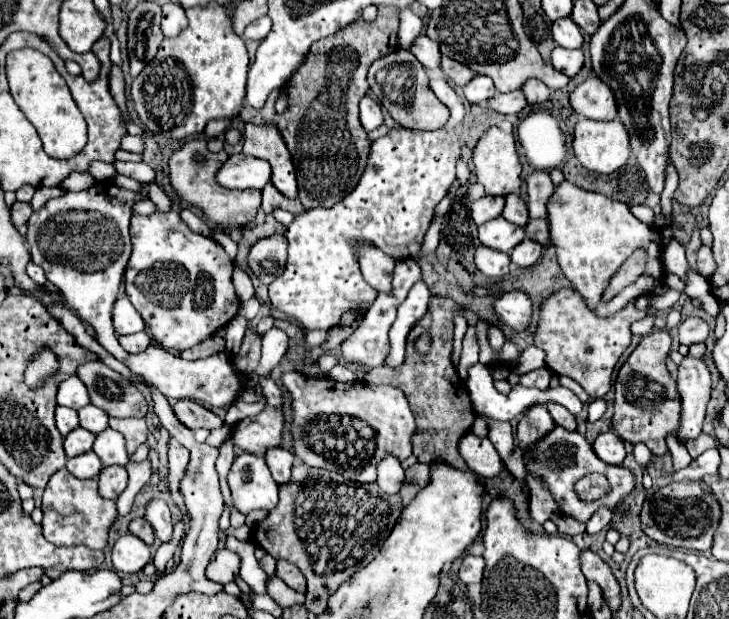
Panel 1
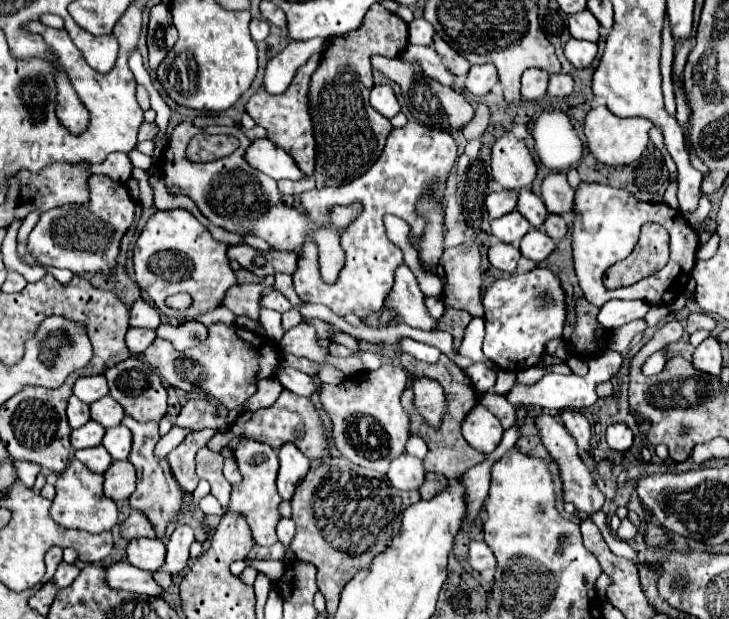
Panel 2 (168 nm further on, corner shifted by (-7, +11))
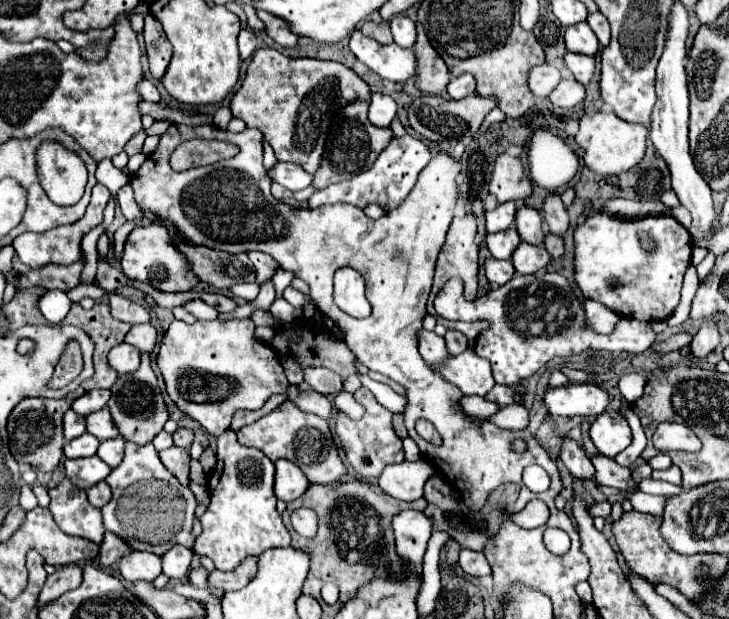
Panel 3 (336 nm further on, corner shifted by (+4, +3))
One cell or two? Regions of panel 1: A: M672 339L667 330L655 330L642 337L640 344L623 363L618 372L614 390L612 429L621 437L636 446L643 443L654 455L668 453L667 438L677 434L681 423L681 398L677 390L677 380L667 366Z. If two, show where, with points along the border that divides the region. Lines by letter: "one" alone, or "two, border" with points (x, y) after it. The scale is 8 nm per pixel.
A: one

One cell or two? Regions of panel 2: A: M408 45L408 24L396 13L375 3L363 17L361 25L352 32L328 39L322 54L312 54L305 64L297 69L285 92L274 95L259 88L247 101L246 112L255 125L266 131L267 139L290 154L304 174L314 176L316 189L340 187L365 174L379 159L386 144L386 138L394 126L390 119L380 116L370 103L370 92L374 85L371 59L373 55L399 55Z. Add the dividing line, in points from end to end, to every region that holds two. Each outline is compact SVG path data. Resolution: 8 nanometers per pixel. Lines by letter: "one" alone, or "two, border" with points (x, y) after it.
A: two, border (322, 54), (310, 76), (306, 94), (307, 112), (310, 117), (315, 142), (312, 175)

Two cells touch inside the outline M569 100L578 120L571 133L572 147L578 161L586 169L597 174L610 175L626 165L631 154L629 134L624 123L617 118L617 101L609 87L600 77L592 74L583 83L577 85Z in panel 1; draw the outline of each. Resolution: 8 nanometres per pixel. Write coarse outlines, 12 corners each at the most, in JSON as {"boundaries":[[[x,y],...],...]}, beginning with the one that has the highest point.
{"boundaries":[[[596,74],[569,100],[578,117],[614,121],[617,101]],[[578,117],[573,151],[586,169],[614,174],[632,155],[620,118]]]}

